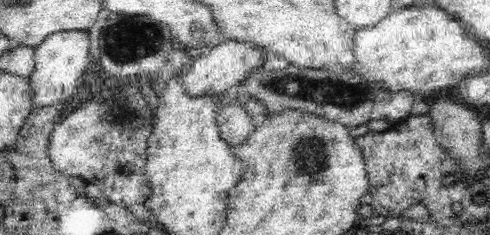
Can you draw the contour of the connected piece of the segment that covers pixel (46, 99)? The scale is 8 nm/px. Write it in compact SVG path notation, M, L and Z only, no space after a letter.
M65 31L47 37L33 49L33 71L29 79L29 95L33 97L33 109L67 107L67 99L77 93L77 81L89 67L89 31Z

